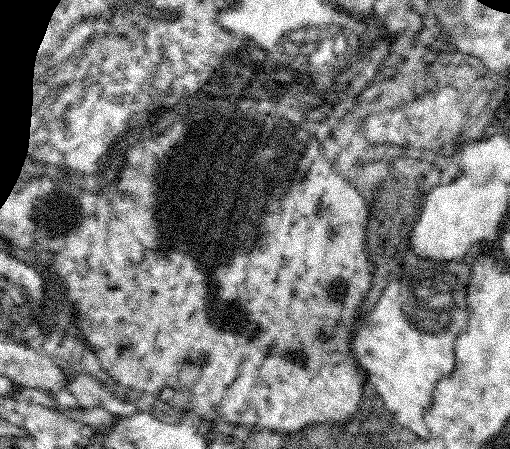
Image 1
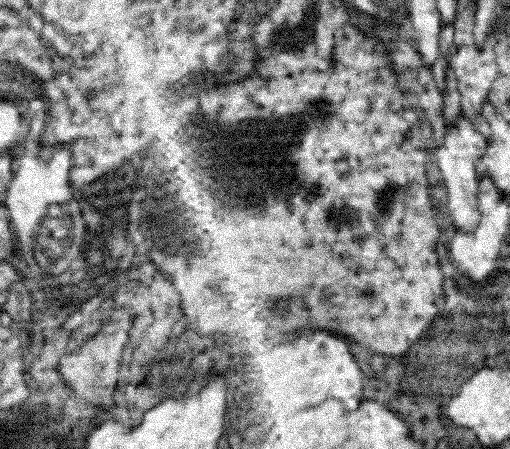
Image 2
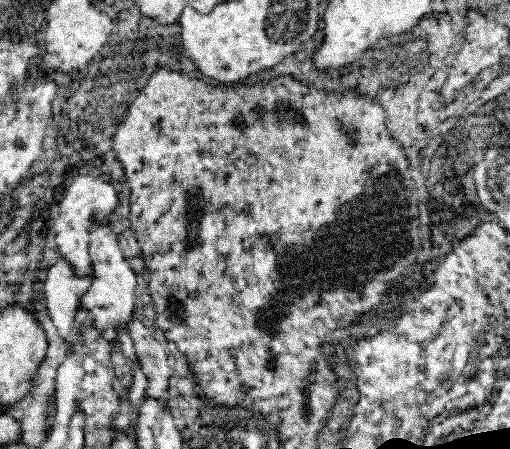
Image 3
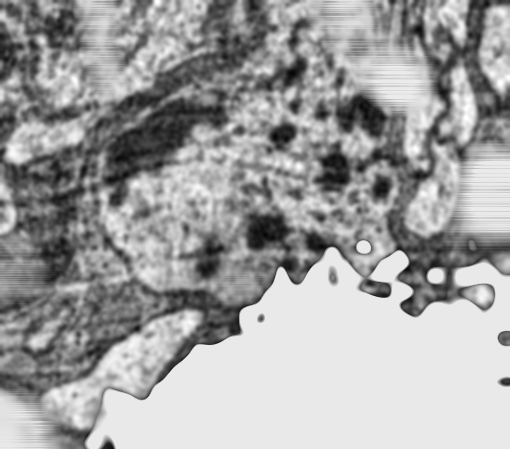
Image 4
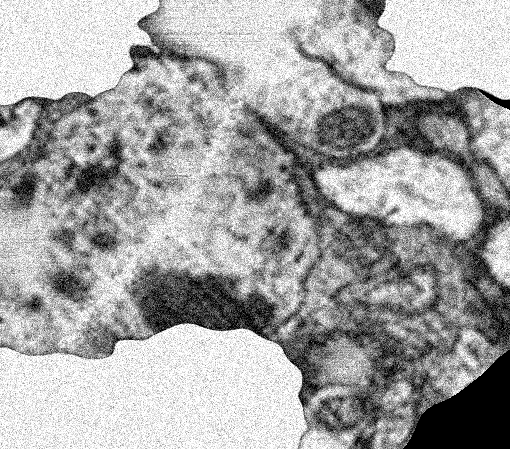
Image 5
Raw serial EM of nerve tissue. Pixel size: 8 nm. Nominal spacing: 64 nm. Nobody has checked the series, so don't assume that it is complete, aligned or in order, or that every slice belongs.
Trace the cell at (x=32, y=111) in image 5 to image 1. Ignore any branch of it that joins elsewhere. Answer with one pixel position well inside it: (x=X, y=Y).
(x=139, y=433)

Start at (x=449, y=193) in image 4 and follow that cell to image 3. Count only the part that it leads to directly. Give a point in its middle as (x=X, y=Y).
(x=87, y=201)

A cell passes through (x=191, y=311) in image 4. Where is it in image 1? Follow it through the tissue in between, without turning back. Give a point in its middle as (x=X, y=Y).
(x=468, y=210)

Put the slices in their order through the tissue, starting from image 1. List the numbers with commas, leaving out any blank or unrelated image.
1, 2, 3, 5, 4

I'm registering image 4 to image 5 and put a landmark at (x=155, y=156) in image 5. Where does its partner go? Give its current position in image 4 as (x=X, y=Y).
(x=307, y=228)

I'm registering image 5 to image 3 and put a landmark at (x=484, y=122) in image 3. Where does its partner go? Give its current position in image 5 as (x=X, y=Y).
(x=362, y=360)

